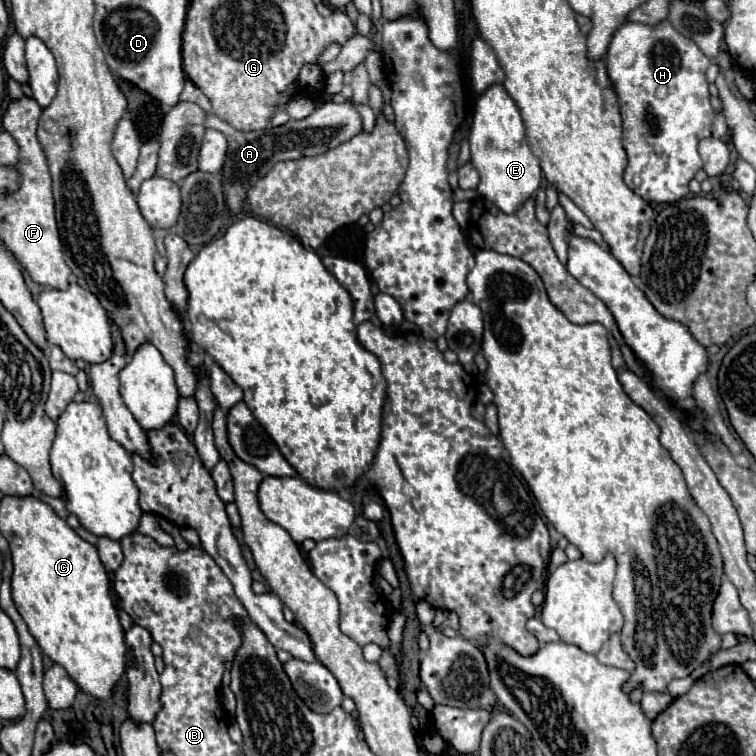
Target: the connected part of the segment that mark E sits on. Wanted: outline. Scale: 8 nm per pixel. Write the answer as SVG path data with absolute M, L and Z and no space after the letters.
M503 85L489 87L475 105L471 135L471 163L481 175L481 183L477 187L479 195L491 201L499 211L511 215L515 213L541 185L541 165L539 159L531 153L529 143L525 139L525 127L521 113Z

